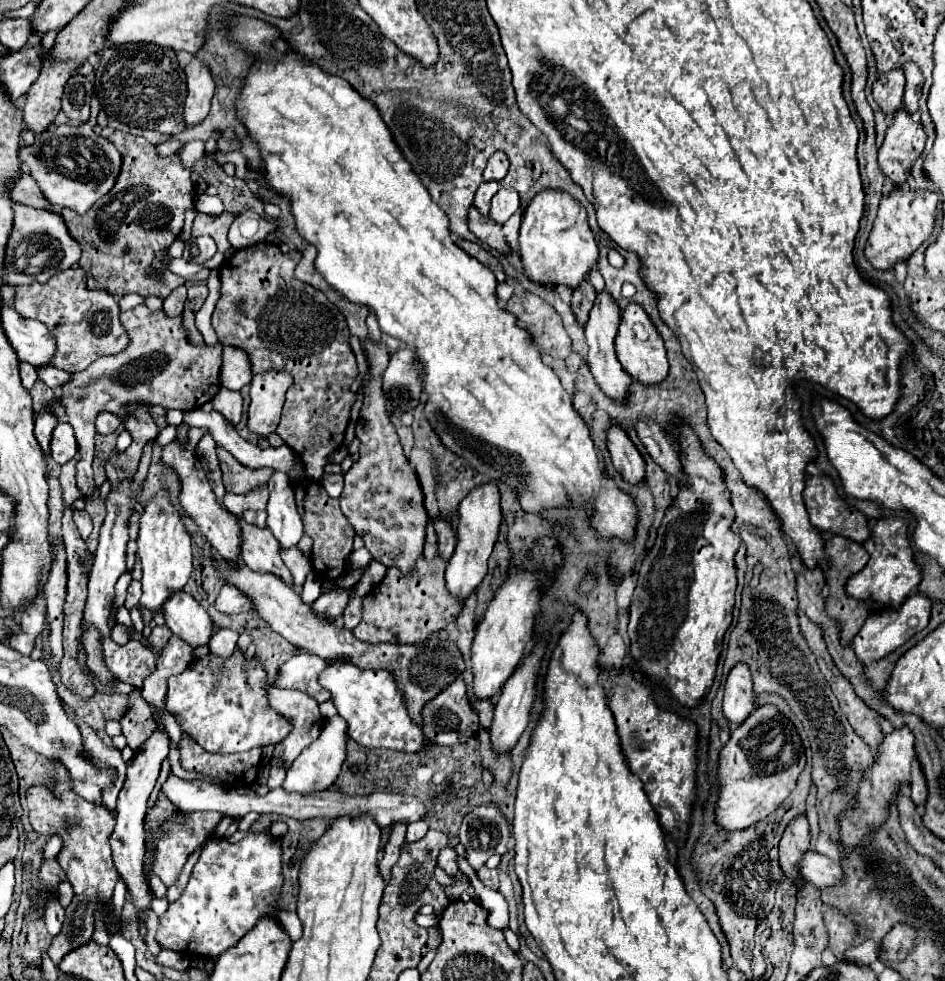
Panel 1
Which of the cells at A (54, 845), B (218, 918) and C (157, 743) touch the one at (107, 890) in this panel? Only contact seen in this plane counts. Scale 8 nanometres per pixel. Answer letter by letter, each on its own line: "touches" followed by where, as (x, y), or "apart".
A: touches (62, 842)
B: apart
C: touches (111, 850)

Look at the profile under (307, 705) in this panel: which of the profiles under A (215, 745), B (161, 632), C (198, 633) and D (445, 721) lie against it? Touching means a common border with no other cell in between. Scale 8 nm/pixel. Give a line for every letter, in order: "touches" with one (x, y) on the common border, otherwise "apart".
A: touches (281, 715)
B: apart
C: apart
D: apart

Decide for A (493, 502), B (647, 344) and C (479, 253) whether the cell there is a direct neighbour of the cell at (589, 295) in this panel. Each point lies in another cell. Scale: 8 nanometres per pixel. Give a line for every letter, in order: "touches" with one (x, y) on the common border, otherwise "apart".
A: apart
B: apart
C: apart

